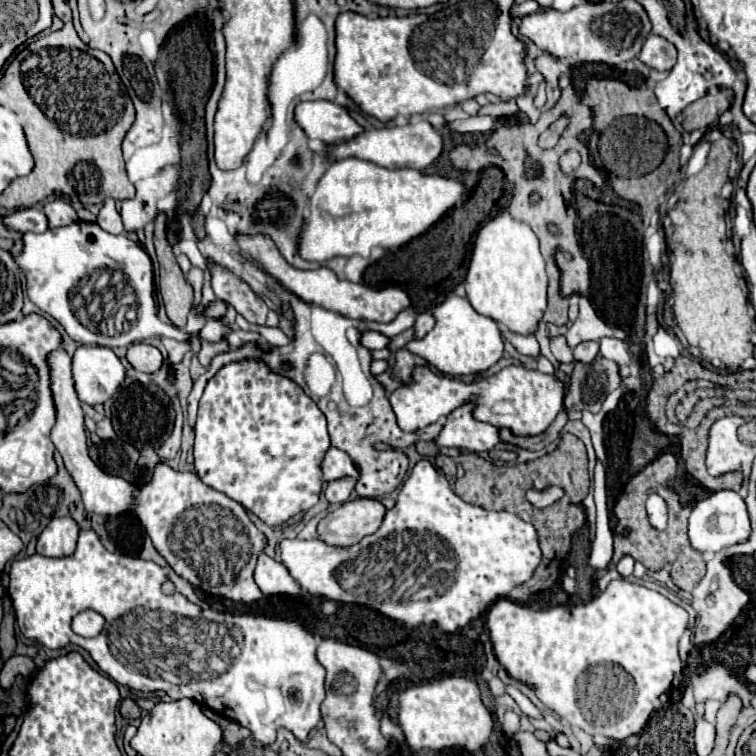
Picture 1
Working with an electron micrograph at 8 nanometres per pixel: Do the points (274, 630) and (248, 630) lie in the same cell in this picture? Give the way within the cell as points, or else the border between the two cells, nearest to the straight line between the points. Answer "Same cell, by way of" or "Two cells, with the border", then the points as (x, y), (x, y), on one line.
Same cell, by way of (261, 634)

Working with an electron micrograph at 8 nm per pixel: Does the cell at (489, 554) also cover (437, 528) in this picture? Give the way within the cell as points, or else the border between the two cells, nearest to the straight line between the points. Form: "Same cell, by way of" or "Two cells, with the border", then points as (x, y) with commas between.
Same cell, by way of (479, 558), (457, 543)

